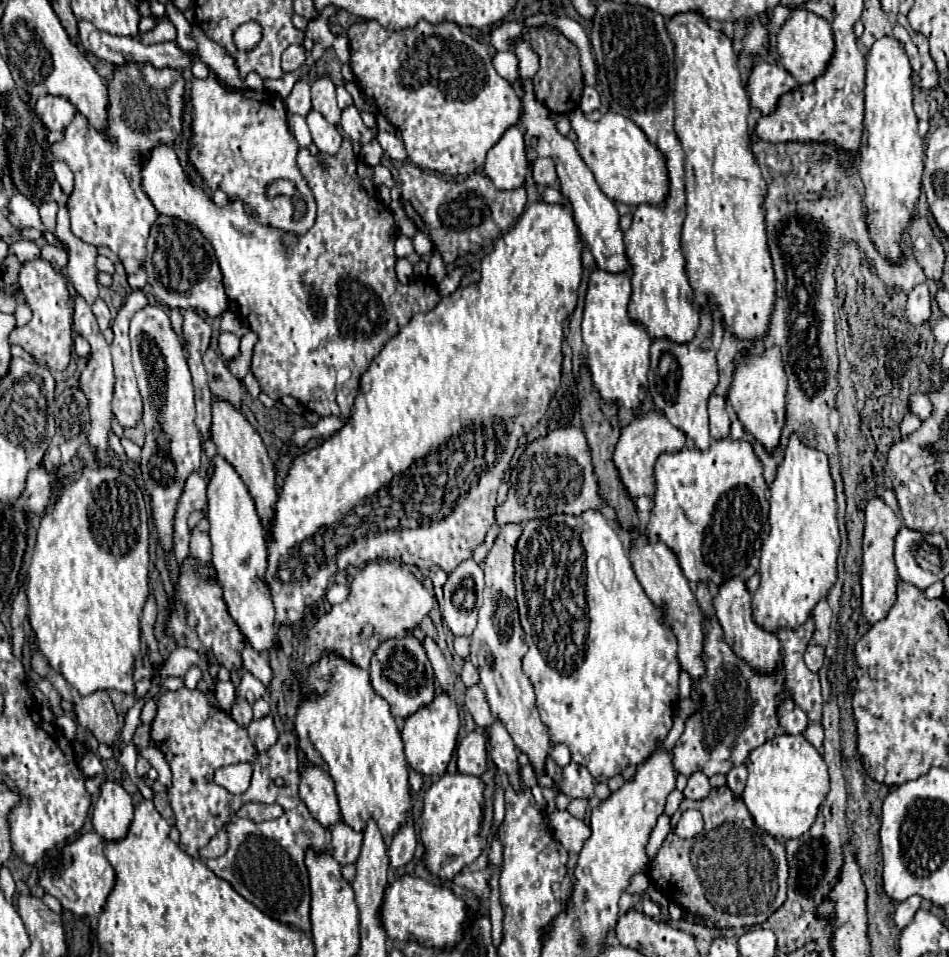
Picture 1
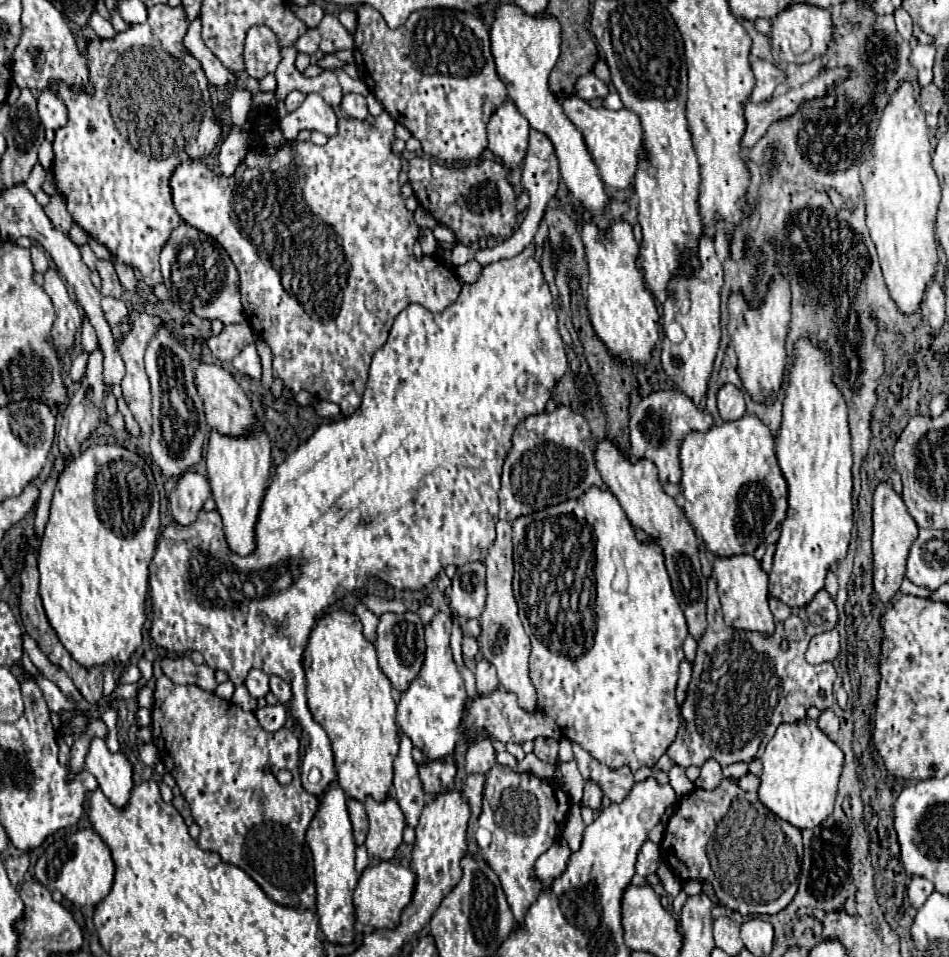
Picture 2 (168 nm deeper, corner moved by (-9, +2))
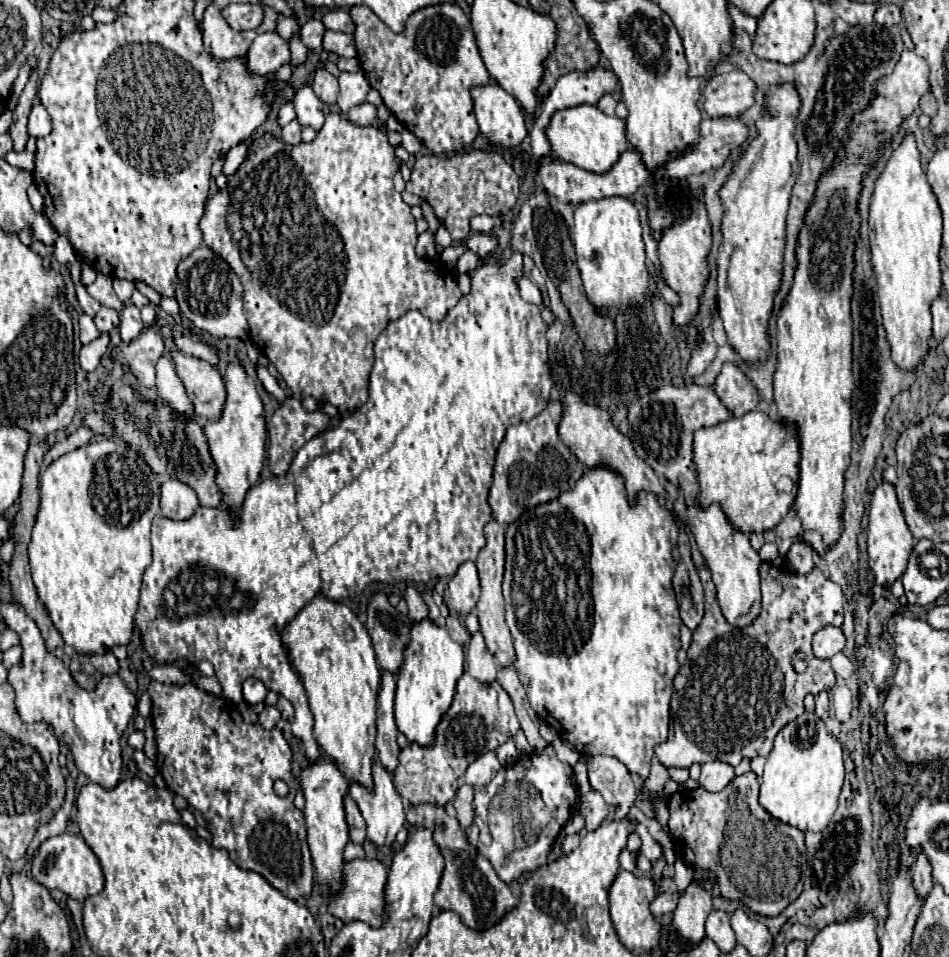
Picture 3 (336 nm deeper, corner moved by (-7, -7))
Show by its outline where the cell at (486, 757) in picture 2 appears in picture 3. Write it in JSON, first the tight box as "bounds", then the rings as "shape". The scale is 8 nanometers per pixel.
{"bounds":[465,752,501,788],"shape":[[[487,752],[487,754],[479,756],[473,764],[469,764],[469,768],[465,772],[465,784],[471,784],[475,788],[487,786],[495,778],[495,772],[499,772],[499,768],[501,768],[501,764],[499,764],[495,752]]]}

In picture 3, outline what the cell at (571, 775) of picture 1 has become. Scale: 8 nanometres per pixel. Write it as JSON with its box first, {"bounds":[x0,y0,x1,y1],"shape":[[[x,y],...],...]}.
{"bounds":[579,790,607,830],"shape":[[[591,790],[585,796],[581,796],[581,800],[579,800],[579,812],[585,818],[585,828],[587,830],[595,830],[607,818],[607,804],[599,796],[599,792]]]}

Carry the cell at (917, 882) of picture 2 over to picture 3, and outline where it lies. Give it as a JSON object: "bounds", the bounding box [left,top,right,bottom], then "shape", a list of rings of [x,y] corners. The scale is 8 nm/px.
{"bounds":[911,852,933,900],"shape":[[[923,852],[917,856],[915,864],[911,866],[911,880],[919,900],[925,900],[933,888],[933,880],[931,880],[931,866],[927,864],[927,858],[923,856]]]}

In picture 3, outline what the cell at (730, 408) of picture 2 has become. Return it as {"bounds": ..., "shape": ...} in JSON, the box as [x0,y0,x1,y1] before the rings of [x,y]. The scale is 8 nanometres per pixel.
{"bounds":[713,362,759,416],"shape":[[[729,362],[723,364],[723,370],[717,376],[713,390],[733,416],[743,416],[743,414],[755,410],[759,404],[759,396],[757,396],[755,388],[749,384],[745,374]]]}

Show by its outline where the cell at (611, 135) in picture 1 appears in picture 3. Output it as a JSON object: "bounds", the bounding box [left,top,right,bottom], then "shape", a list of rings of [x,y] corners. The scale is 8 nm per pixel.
{"bounds":[545,104,629,174],"shape":[[[589,104],[555,112],[545,134],[553,146],[553,154],[559,160],[571,162],[595,174],[607,174],[617,164],[619,156],[625,150],[629,150],[629,142],[625,134],[625,120],[621,120],[619,116],[607,116],[597,106],[589,106]]]}

